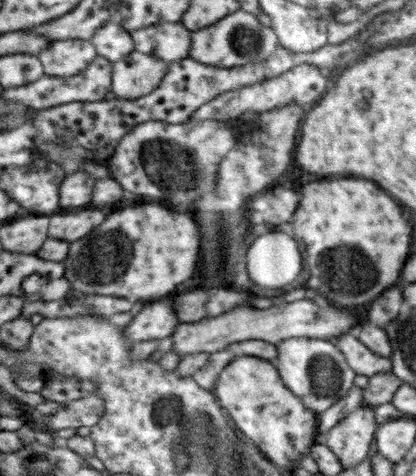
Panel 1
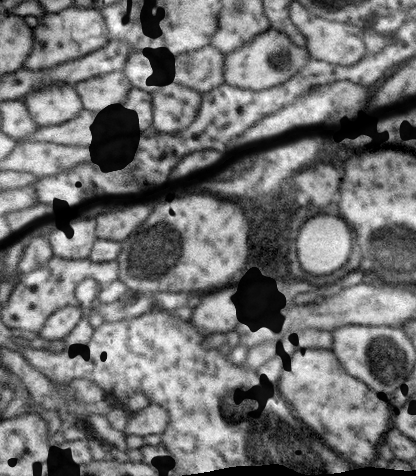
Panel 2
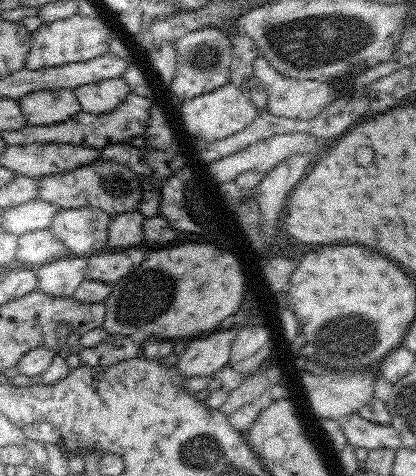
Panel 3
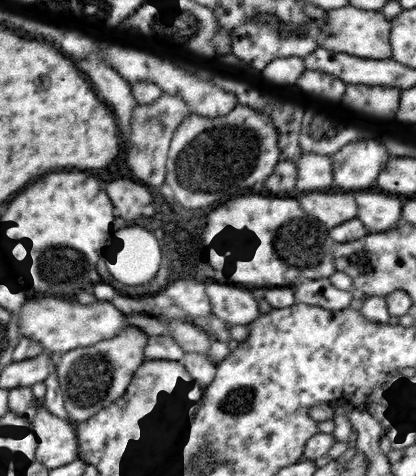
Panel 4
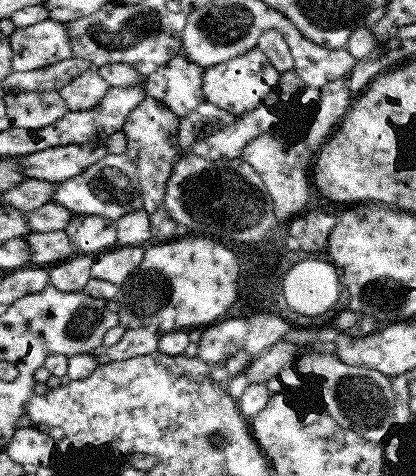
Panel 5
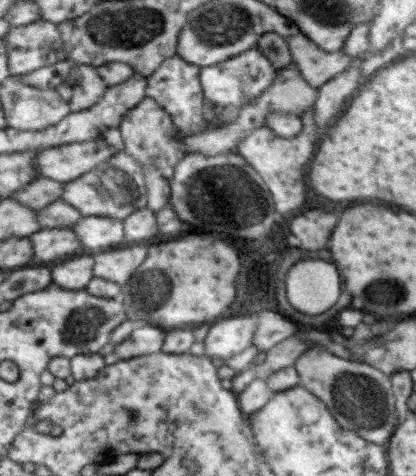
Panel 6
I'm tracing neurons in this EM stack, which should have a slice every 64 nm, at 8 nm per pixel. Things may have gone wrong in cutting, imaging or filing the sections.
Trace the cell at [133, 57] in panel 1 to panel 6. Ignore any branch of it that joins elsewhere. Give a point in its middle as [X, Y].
[147, 133]

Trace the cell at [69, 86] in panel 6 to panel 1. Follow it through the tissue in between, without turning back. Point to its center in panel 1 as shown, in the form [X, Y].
[66, 58]

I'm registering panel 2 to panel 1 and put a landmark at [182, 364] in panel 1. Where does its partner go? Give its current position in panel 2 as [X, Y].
[243, 362]

